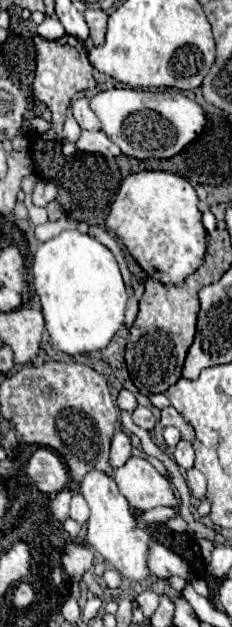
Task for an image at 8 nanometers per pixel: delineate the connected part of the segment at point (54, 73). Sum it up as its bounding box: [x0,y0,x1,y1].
[33,36,96,140]

